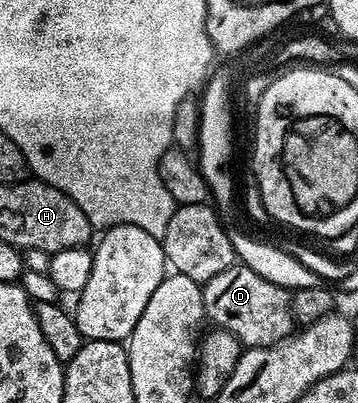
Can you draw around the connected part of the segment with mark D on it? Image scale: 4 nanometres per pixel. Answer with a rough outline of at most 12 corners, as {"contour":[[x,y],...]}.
{"contour":[[234,262],[202,287],[210,325],[245,348],[295,331],[290,289]]}

